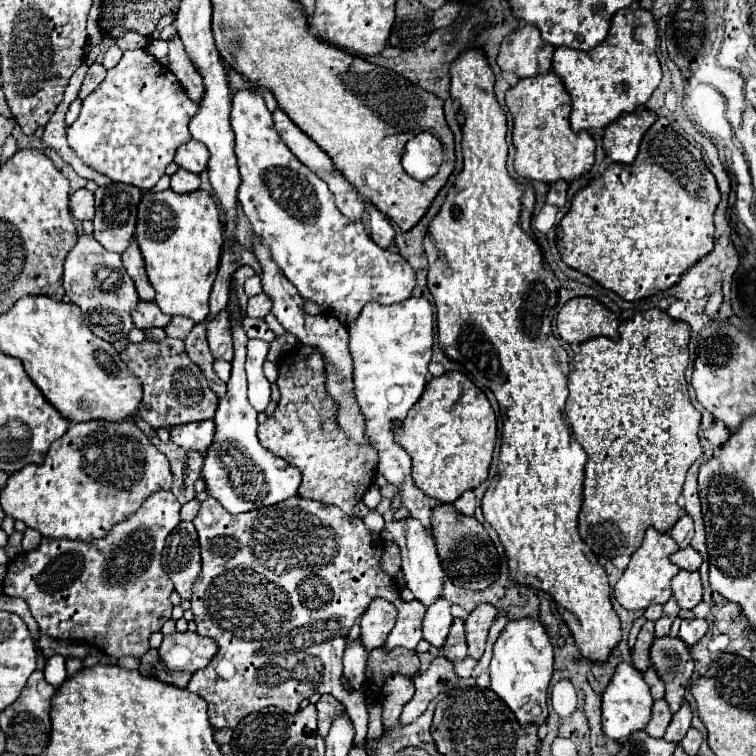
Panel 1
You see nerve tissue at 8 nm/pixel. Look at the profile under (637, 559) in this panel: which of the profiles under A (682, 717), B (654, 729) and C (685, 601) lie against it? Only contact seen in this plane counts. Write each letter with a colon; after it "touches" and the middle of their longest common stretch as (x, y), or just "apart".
A: apart
B: apart
C: touches (670, 583)

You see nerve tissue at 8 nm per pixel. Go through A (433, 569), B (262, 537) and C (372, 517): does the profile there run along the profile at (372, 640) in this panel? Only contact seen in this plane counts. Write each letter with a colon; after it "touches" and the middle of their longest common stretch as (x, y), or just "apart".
A: apart
B: touches (394, 608)
C: apart

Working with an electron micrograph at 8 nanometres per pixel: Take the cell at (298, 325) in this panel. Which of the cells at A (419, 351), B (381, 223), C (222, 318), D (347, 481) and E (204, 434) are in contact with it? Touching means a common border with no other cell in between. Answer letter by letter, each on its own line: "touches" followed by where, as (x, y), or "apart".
A: touches (353, 385)
B: apart
C: apart
D: touches (336, 402)
E: apart

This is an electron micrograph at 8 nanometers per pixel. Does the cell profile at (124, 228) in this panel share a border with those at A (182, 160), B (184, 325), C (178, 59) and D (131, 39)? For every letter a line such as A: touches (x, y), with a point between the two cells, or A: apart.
A: apart
B: apart
C: apart
D: apart

